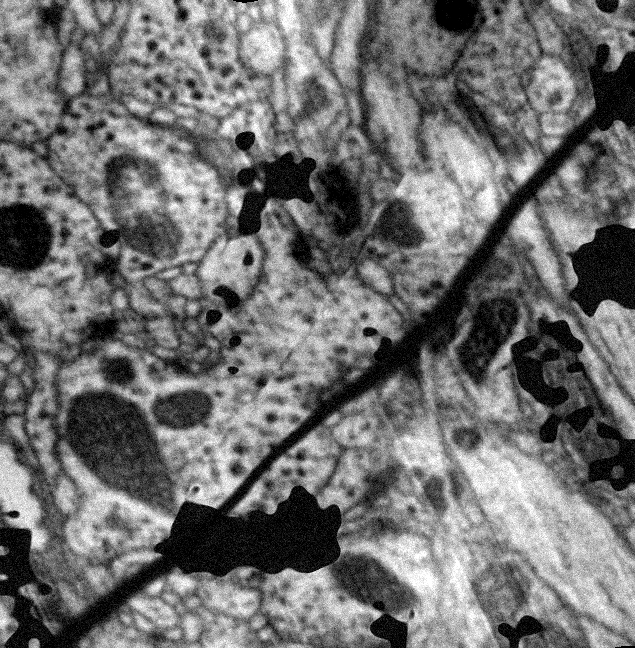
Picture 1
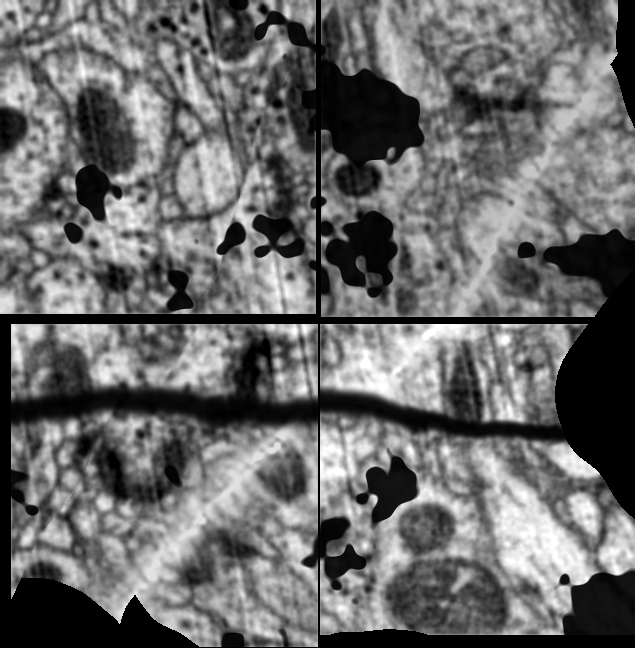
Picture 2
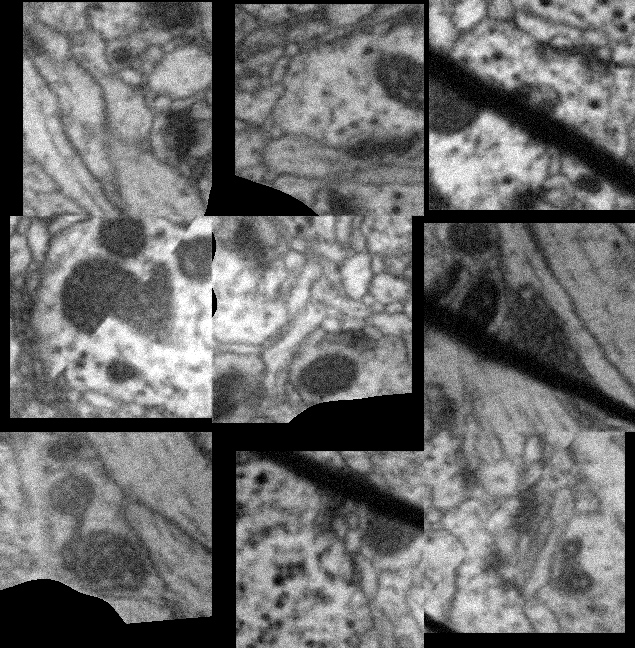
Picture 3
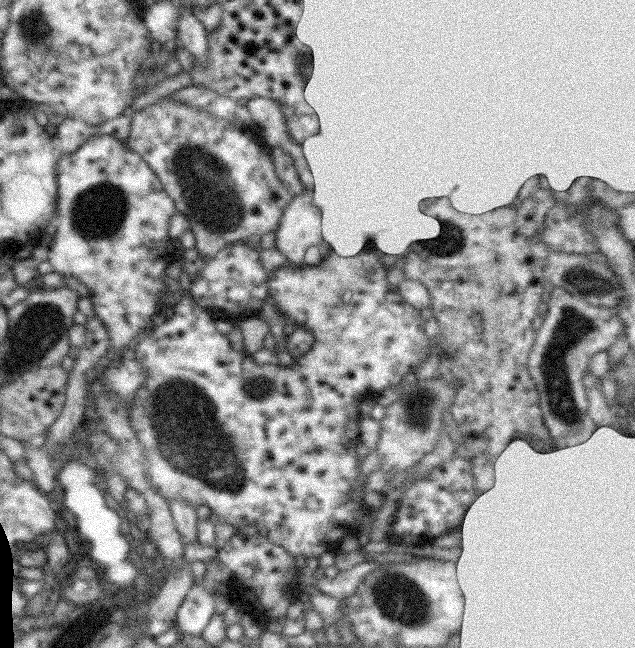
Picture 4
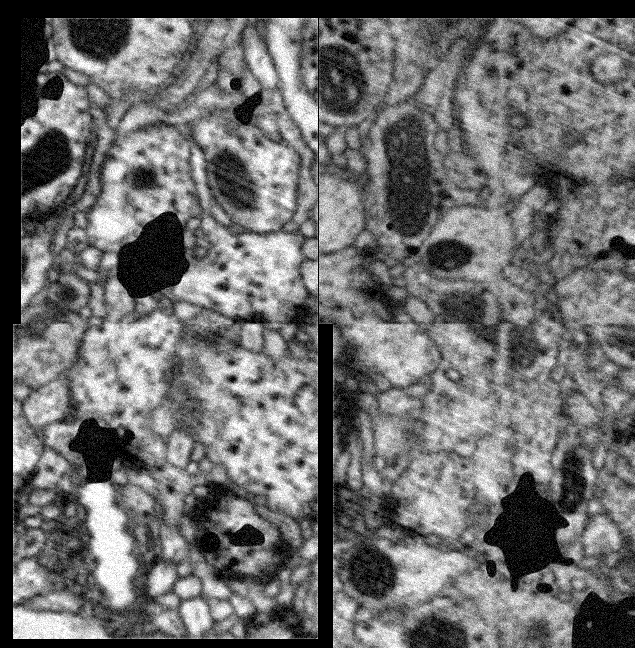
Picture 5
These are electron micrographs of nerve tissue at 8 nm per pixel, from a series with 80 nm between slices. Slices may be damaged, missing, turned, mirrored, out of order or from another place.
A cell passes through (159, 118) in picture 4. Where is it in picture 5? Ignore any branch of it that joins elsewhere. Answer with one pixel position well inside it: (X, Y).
(254, 179)

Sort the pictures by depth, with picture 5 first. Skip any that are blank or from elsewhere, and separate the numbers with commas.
5, 2, 4, 1, 3

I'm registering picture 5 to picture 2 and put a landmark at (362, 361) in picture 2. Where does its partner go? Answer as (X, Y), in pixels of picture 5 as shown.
(475, 408)

